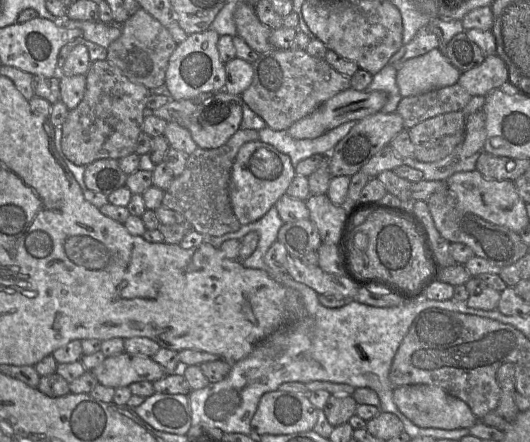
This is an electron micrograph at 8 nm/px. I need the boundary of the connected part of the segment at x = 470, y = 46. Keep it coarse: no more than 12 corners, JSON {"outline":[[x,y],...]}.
{"outline":[[456,34],[444,55],[461,72],[485,56],[466,34]]}

